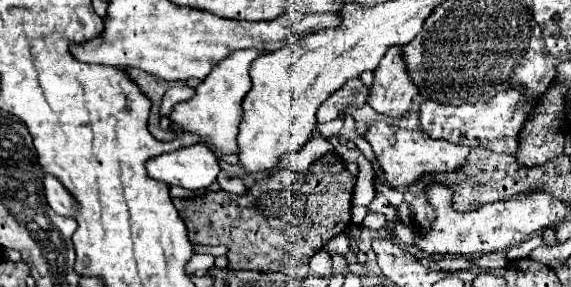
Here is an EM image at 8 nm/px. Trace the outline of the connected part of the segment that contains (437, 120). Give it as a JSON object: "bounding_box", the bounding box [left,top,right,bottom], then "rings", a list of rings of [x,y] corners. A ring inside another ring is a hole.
{"bounding_box":[420,90,534,154],"rings":[[[506,90],[498,94],[498,100],[484,102],[482,106],[476,104],[462,104],[462,106],[440,106],[436,102],[424,102],[420,106],[420,126],[432,138],[444,138],[454,144],[468,144],[472,148],[482,146],[492,152],[500,154],[514,154],[518,146],[518,132],[532,110],[534,104],[520,104],[522,90]]]}

